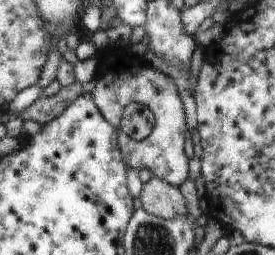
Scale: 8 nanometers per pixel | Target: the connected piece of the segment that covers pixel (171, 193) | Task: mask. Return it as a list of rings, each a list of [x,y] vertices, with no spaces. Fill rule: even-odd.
[[[152,177],[147,183],[144,183],[140,198],[142,208],[157,217],[173,219],[187,216],[190,218],[185,198],[179,188],[169,185],[162,179]]]

